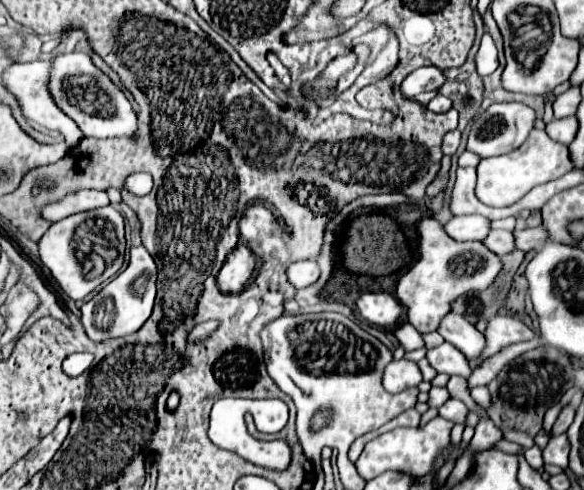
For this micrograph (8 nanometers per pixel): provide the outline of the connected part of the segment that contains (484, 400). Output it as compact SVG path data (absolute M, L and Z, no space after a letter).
M475 387L471 389L471 399L481 407L481 409L489 409L491 407L491 393L487 387Z

